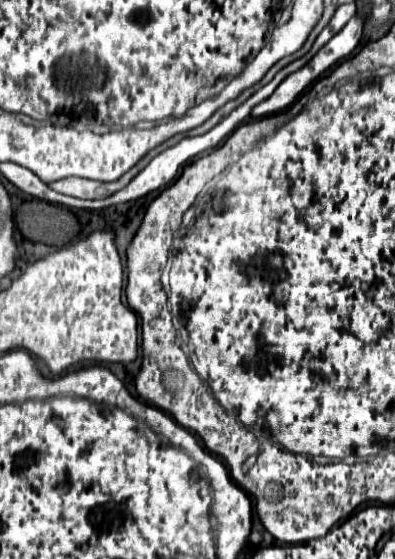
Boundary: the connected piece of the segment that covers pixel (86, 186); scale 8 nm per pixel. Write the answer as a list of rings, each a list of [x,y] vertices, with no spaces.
[[[139,163],[129,169],[121,179],[113,181],[113,183],[101,183],[101,181],[91,181],[91,179],[77,179],[77,177],[67,177],[61,181],[51,183],[51,189],[63,193],[63,195],[71,195],[77,199],[103,199],[109,197],[111,193],[117,193],[119,189],[123,189],[123,185],[127,185],[127,181],[131,181],[131,177],[135,177],[135,173],[139,173]]]

